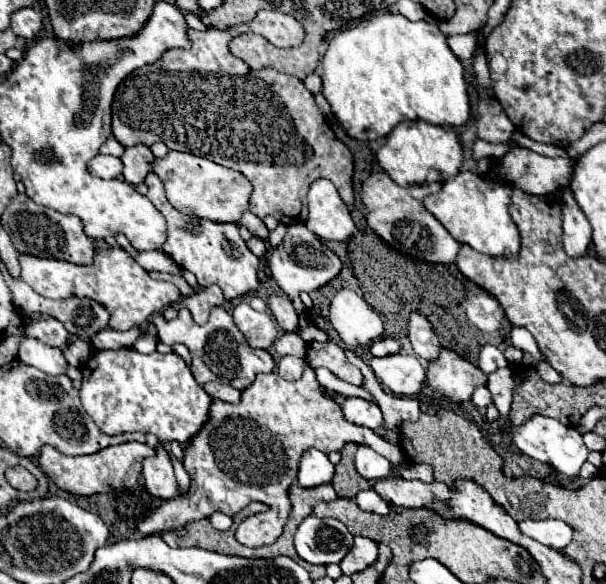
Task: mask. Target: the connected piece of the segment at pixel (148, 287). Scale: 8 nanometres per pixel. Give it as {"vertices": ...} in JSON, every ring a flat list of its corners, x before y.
{"vertices":[[109,247,95,253,93,265,81,267,59,259,41,259,33,255,19,255,21,281,29,283,33,291,47,299,67,299,71,295,88,297,105,307,109,313,109,329,127,331,133,325,145,325,151,313,163,311,163,307,181,299,179,289,167,281,155,281,149,273,131,259,121,247]]}

